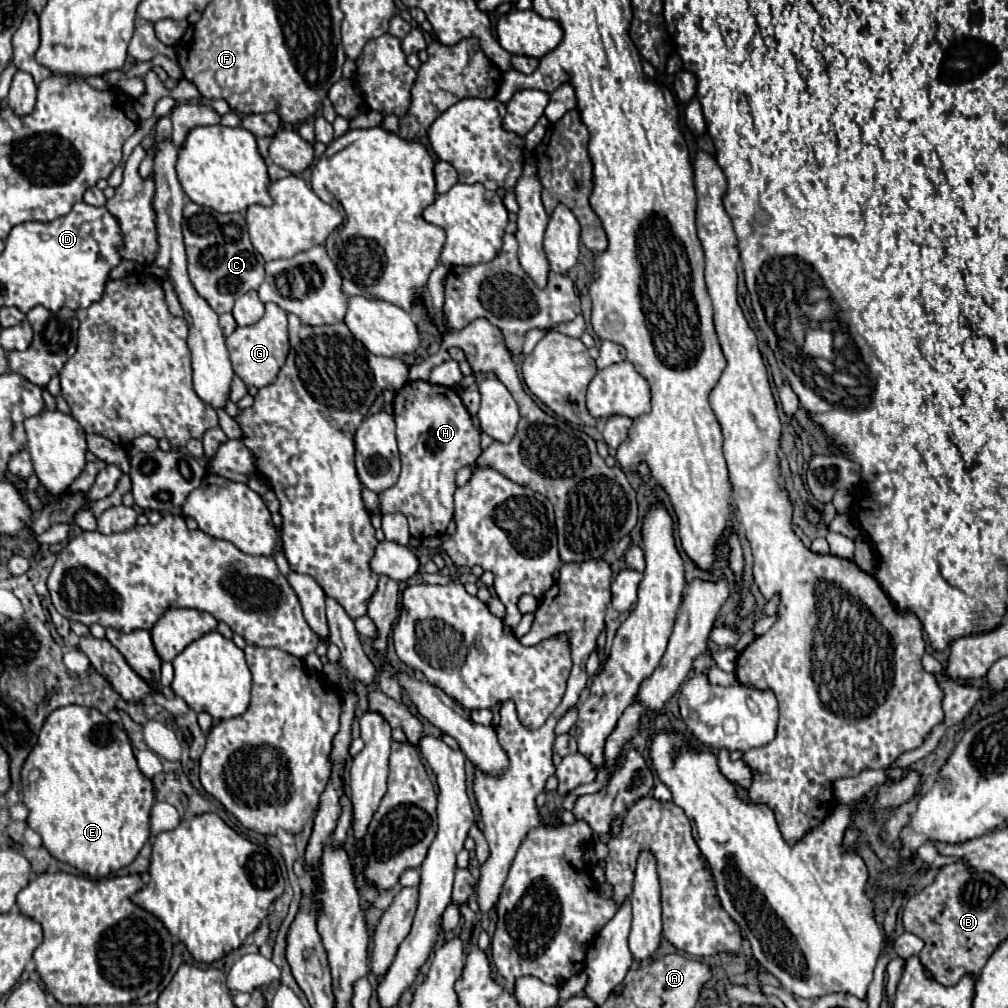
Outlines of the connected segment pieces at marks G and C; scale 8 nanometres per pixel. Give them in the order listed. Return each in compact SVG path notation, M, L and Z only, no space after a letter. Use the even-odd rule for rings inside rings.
M265 304L265 314L257 324L237 328L227 338L229 358L233 364L235 374L247 384L255 388L263 388L277 378L277 372L285 364L289 354L289 330L287 330L287 312L281 310L277 304Z
M187 200L183 210L183 238L187 248L189 278L199 296L205 298L217 314L231 312L233 302L241 294L261 286L265 278L265 260L249 242L243 214L217 214L207 206Z

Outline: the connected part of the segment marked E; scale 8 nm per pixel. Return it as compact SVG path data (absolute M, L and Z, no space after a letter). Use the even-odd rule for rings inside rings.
M63 706L63 708L57 708L55 712L49 714L49 718L45 720L43 728L41 728L41 734L39 734L39 742L37 746L31 750L25 766L23 766L23 804L27 806L29 810L29 816L27 824L33 830L37 830L43 838L43 846L51 852L53 858L61 860L61 862L67 862L75 868L79 868L81 872L89 874L91 878L103 878L111 872L117 872L119 868L125 868L127 864L131 864L139 850L143 848L143 844L149 840L151 836L151 830L149 830L149 814L151 814L151 808L153 808L153 802L155 802L155 792L153 792L153 782L139 770L137 766L137 760L135 760L135 754L133 754L133 746L129 742L129 736L125 732L123 726L117 726L115 722L111 722L105 714L101 714L99 710L93 710L93 708L85 708L85 706ZM37 769L41 772L41 778L37 780L37 784L31 784L28 780L28 775L31 770Z

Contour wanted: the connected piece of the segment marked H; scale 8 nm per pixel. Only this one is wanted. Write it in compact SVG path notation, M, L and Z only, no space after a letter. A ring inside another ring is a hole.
M407 382L393 400L397 444L401 456L399 482L381 492L381 512L401 512L409 520L411 536L443 536L453 518L455 472L471 466L481 456L479 430L471 424L471 416L463 406L457 390L431 382Z

